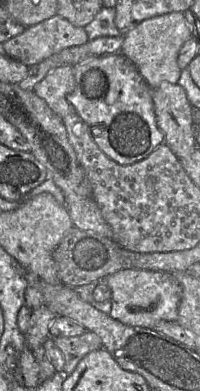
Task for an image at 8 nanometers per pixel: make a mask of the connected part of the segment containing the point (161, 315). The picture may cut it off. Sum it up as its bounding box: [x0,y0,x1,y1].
[106,269,182,329]

